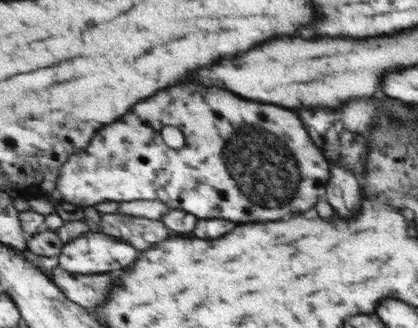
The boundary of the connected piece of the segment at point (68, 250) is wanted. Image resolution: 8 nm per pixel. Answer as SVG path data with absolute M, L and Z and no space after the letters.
M87 231L62 244L57 255L59 267L69 273L102 274L129 265L135 257L133 247L119 243L107 235Z

